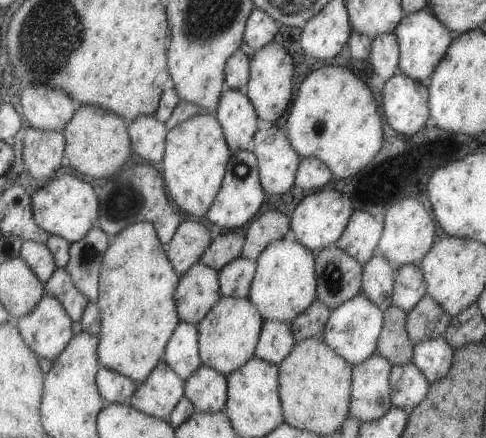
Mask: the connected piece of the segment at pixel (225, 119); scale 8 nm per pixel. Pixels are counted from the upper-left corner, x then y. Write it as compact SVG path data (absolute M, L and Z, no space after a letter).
M226 87L214 115L222 125L230 150L246 149L258 130L258 117L244 90Z

